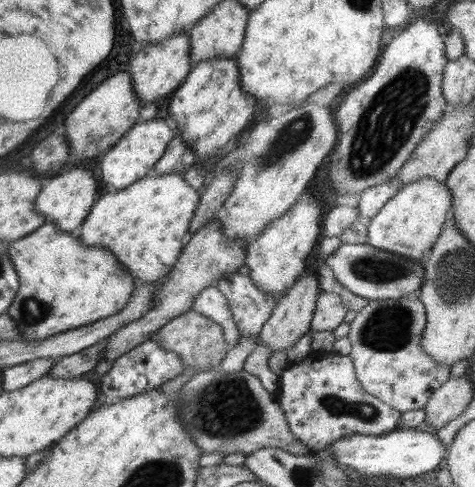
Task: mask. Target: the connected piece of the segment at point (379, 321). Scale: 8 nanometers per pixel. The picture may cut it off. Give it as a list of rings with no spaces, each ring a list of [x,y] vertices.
[[[414,292],[402,298],[370,300],[357,314],[349,317],[350,330],[347,335],[351,342],[349,357],[353,360],[358,382],[370,395],[401,413],[407,410],[423,409],[430,396],[450,378],[452,365],[438,364],[421,347],[426,321],[425,306]]]

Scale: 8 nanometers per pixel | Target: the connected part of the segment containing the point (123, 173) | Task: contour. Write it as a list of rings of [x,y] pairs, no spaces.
[[[154,118],[142,124],[135,124],[104,154],[100,162],[100,170],[102,170],[100,178],[106,185],[111,185],[117,190],[130,187],[138,180],[151,175],[154,165],[164,155],[172,138],[174,138],[173,131],[162,119]]]

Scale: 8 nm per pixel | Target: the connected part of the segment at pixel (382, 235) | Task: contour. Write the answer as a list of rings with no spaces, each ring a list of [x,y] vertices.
[[[422,177],[398,190],[376,216],[367,221],[367,243],[384,252],[422,262],[434,247],[443,226],[451,216],[450,189],[432,177]]]

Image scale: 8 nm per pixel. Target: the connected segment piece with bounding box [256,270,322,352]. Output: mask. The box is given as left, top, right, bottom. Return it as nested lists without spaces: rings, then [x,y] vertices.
[[[304,270],[300,278],[292,285],[292,288],[287,290],[287,292],[282,294],[278,299],[276,308],[274,308],[270,318],[264,323],[256,343],[269,346],[271,352],[292,348],[296,342],[311,330],[317,298],[321,291],[317,275],[307,273]]]

